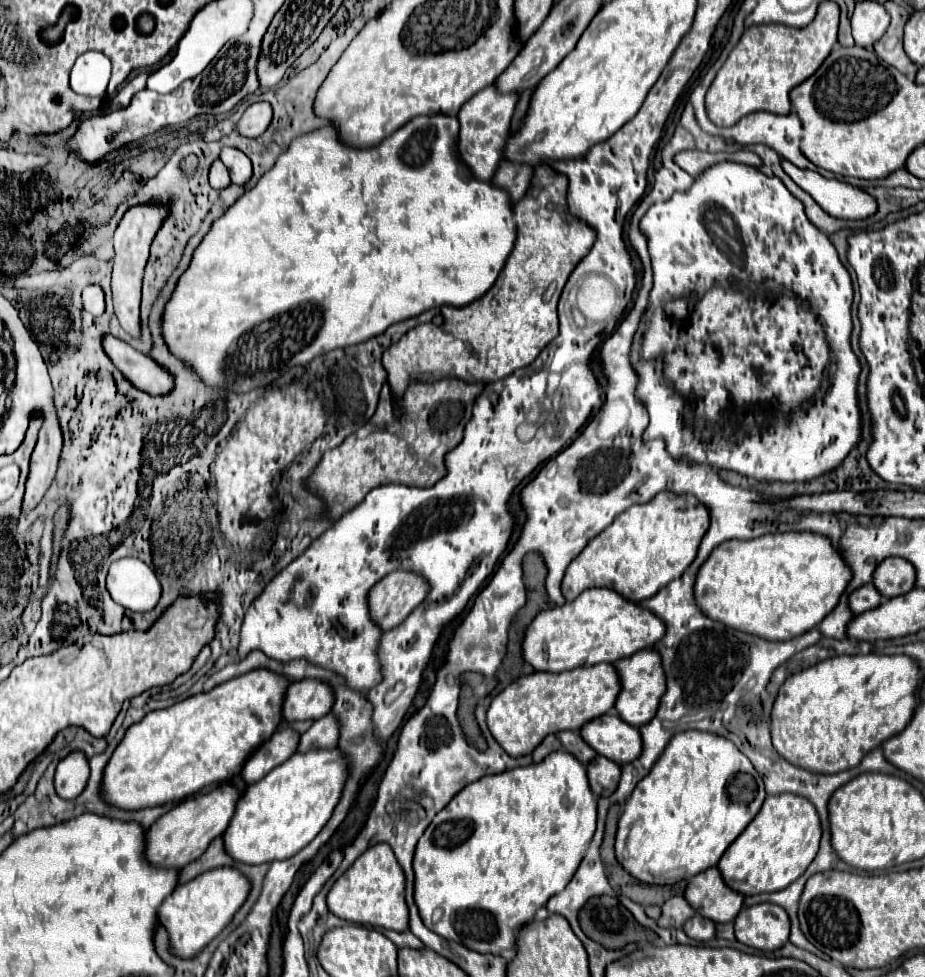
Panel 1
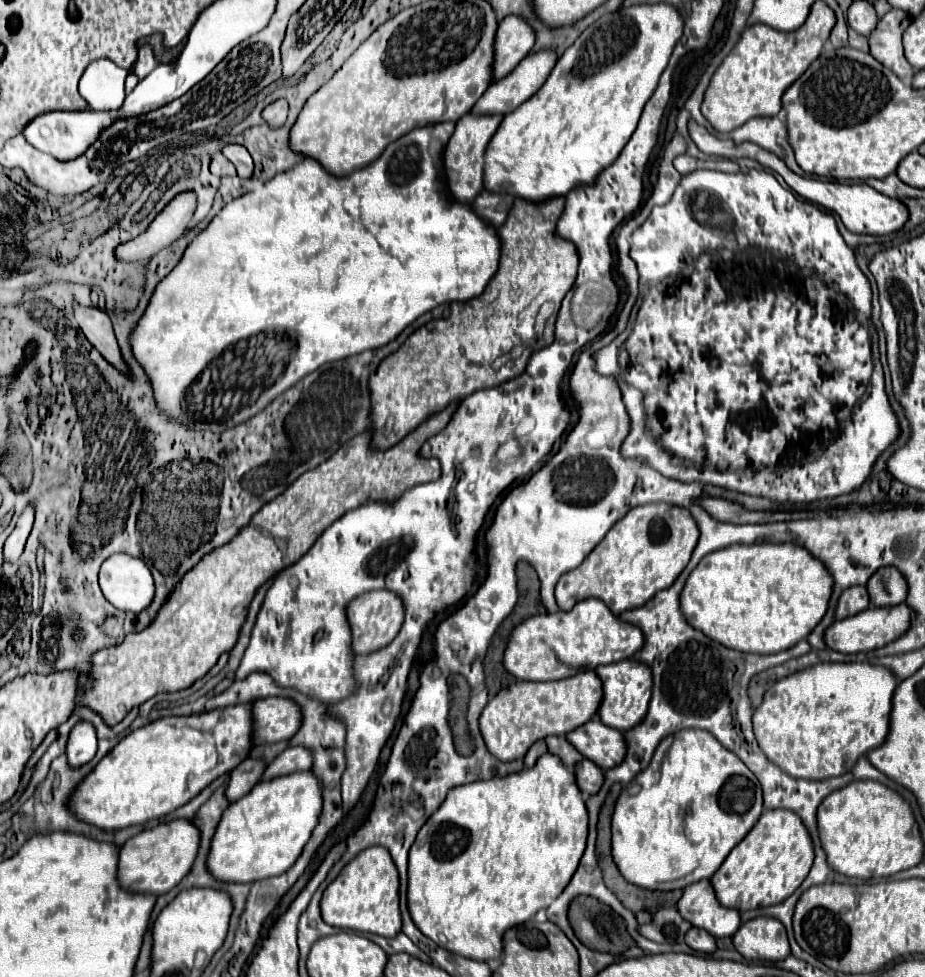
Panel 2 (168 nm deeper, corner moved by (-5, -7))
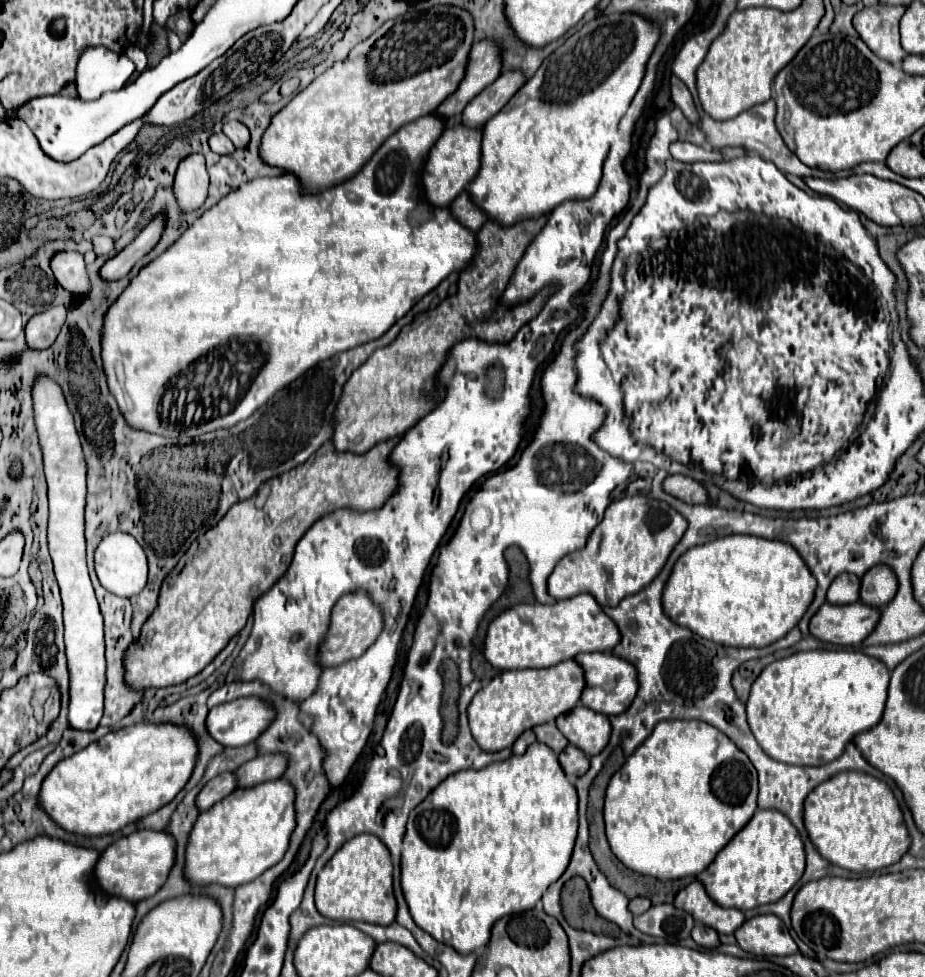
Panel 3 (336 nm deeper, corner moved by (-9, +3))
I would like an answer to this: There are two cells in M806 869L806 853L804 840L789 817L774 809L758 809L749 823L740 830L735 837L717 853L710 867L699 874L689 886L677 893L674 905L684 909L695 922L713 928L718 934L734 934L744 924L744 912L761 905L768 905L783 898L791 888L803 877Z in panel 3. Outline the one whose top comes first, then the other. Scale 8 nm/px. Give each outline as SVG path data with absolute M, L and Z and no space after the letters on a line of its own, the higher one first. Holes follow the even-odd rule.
M758 809L749 823L717 853L710 867L696 879L719 906L746 910L783 898L803 877L806 869L804 840L789 817L774 809Z
M694 879L689 886L677 893L674 905L684 909L695 922L713 928L718 934L734 934L744 924L746 916L737 908L719 906L710 898L705 886L699 879Z

